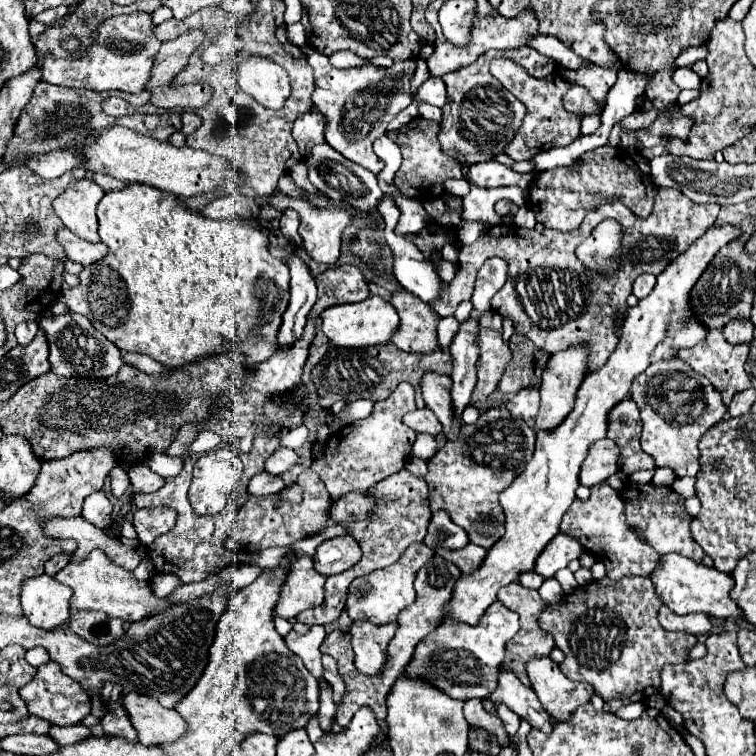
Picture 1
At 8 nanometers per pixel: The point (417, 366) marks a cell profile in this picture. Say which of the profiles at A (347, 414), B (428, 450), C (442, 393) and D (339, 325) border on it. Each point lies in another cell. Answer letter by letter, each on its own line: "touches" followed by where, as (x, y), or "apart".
A: touches (363, 398)
B: apart
C: touches (421, 383)
D: touches (362, 346)

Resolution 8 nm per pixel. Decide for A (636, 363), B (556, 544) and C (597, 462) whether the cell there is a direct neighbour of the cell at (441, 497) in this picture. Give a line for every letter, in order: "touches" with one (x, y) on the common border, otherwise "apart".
A: touches (507, 486)
B: apart
C: apart

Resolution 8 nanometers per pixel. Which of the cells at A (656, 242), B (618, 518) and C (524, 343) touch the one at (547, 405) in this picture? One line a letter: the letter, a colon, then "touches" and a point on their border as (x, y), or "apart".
A: touches (574, 344)
B: apart
C: touches (543, 371)

